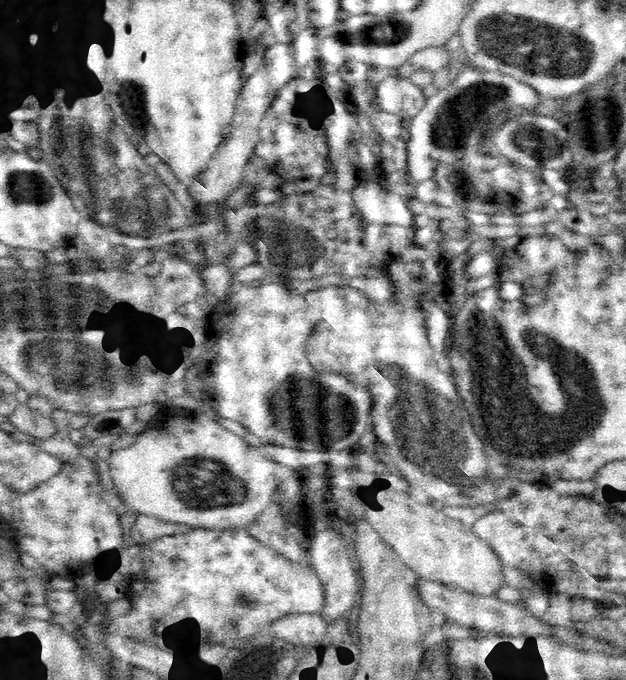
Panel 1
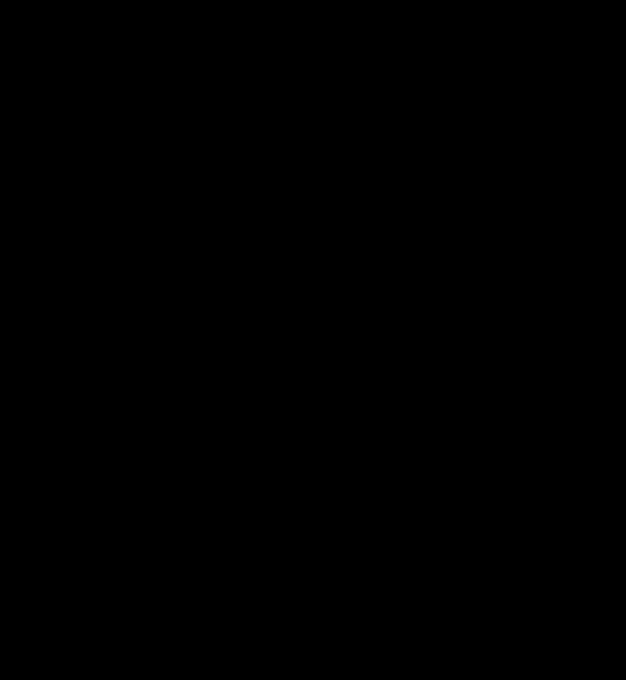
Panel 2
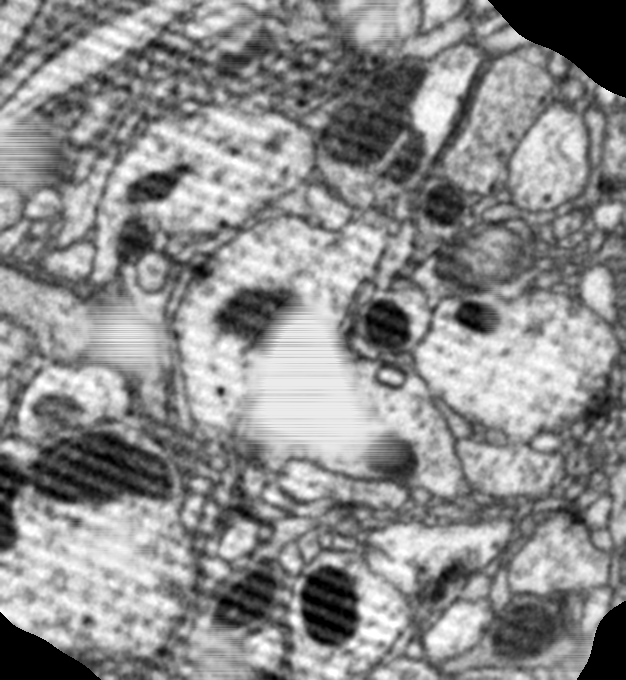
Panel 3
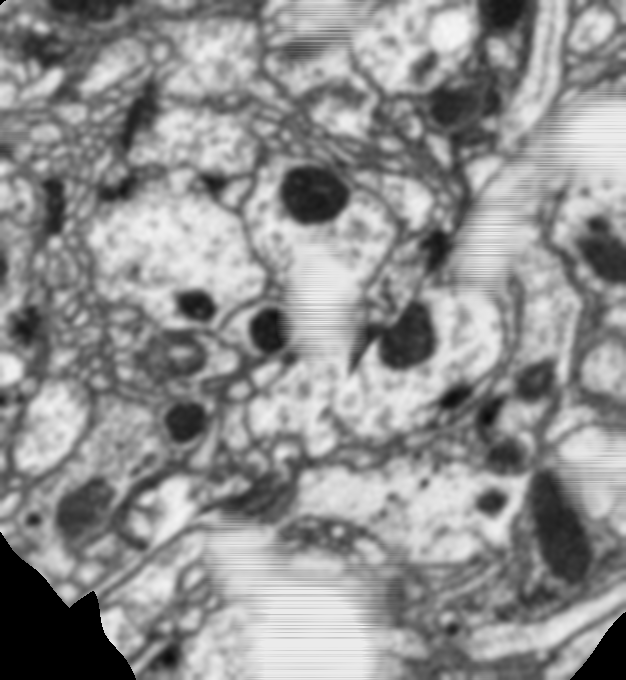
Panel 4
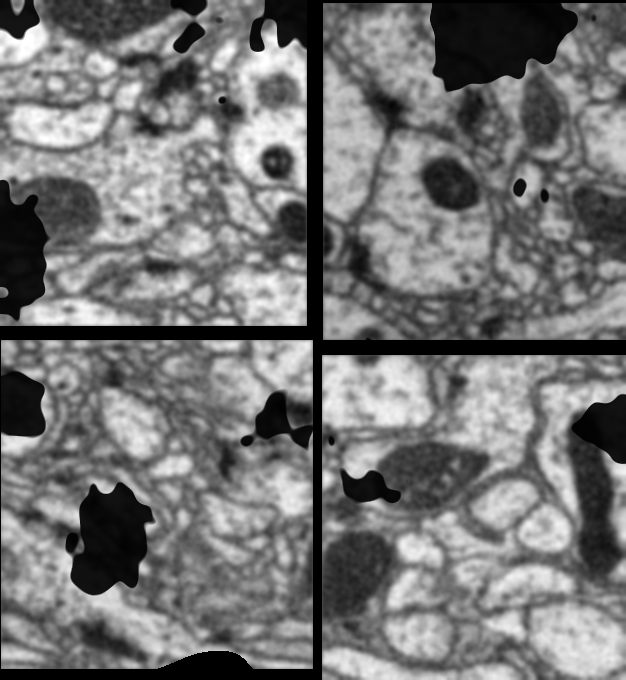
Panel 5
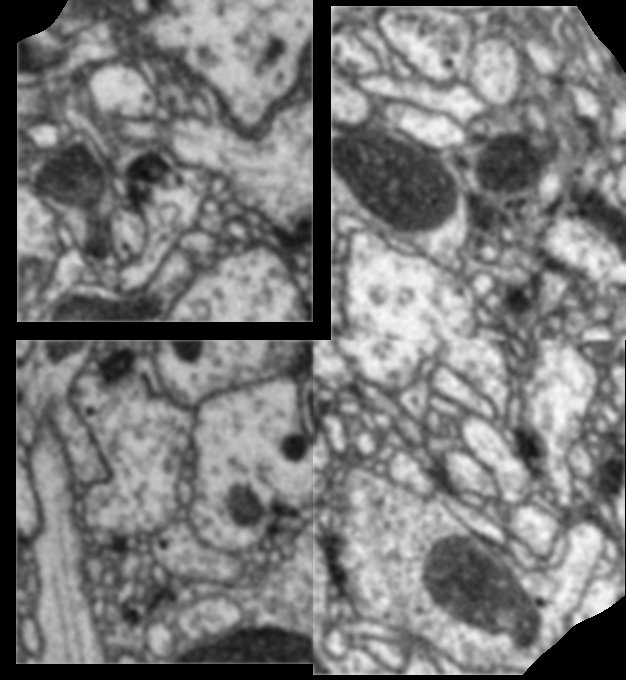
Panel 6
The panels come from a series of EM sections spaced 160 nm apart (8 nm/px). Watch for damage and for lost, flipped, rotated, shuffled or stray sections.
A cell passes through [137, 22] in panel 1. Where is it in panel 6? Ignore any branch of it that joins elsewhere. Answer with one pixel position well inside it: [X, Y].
[255, 462]

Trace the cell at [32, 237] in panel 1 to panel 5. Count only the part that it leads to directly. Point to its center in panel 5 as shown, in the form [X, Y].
[26, 122]

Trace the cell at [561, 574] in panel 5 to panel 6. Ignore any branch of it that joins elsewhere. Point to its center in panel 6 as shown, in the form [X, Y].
[434, 41]

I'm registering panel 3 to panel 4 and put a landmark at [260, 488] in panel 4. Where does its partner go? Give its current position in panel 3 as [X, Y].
[362, 133]

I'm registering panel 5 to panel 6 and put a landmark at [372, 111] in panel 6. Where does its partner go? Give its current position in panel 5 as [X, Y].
[498, 507]

